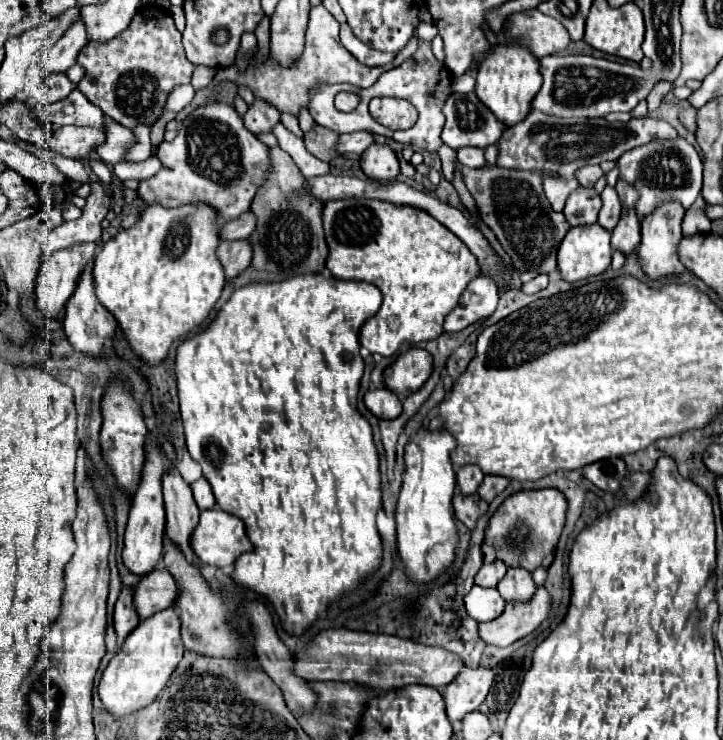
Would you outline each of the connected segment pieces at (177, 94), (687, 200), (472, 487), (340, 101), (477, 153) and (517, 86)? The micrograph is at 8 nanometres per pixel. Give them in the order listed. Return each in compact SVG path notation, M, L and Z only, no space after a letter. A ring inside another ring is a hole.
M179 84L169 92L167 102L165 102L165 110L179 112L193 100L193 96L195 96L195 90L191 84Z
M677 138L675 142L649 142L647 146L629 150L619 158L619 170L621 178L633 184L641 194L637 214L649 214L657 204L669 200L677 200L687 208L701 192L703 162L697 150L683 138Z
M467 464L461 470L457 470L457 484L459 484L461 494L465 494L465 496L475 494L479 488L479 482L483 482L483 476L485 474L475 464Z
M347 92L337 94L335 96L335 106L337 106L339 112L351 112L357 106L357 98L353 94L347 94Z
M463 148L463 150L457 150L457 158L467 168L483 168L483 166L487 166L485 154L479 148Z
M497 44L477 68L475 94L499 120L505 122L505 126L511 126L529 114L531 100L539 92L541 84L543 80L539 72L539 58L533 56L527 46Z

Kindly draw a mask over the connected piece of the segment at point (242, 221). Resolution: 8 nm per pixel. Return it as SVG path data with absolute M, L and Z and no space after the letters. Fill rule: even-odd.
M249 210L245 214L241 214L239 218L227 222L223 228L221 228L221 240L241 240L241 238L247 238L251 236L251 232L255 230L255 214Z

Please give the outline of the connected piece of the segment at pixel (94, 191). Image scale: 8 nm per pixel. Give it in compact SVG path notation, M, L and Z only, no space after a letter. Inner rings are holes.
M89 182L89 186L91 186L91 194L87 196L85 206L81 208L81 218L63 222L59 228L55 228L55 230L51 230L51 234L47 234L47 242L43 242L43 250L41 250L43 258L55 250L61 250L61 248L67 248L67 246L73 246L79 242L97 242L101 238L101 222L111 208L111 196L105 192L101 182Z

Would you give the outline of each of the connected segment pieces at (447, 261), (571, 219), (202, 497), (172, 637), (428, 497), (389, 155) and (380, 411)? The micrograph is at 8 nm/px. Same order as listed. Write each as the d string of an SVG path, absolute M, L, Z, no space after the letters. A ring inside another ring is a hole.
M347 198L325 202L323 208L323 230L329 246L327 268L335 278L341 280L367 280L379 286L383 295L379 312L364 323L361 328L361 346L371 354L393 356L403 344L417 344L423 340L433 340L443 334L443 316L447 316L455 306L465 286L479 276L477 258L463 246L463 242L445 230L441 222L435 222L431 214L413 206L391 204L383 200Z
M579 186L567 198L563 214L571 226L593 224L597 222L597 214L601 210L601 196L595 188Z
M205 478L191 484L191 490L193 490L193 496L195 496L195 502L197 502L199 510L209 510L209 508L213 508L217 504L215 496L213 496L213 490L211 490L211 486L209 486L209 482Z
M125 586L115 604L115 632L119 644L123 640L125 642L121 644L117 656L113 656L107 668L103 670L103 678L99 682L99 698L113 716L121 718L131 712L137 712L139 708L155 700L155 696L163 690L171 672L183 658L185 648L181 642L181 620L173 608L161 610L151 618L139 622L139 614L133 606L133 586Z
M419 430L405 446L405 474L399 494L397 546L405 562L407 574L415 582L429 582L451 566L457 548L457 528L453 522L451 498L455 494L455 472L451 466L451 450L457 446L455 438L445 430Z
M375 144L363 152L361 168L365 176L375 182L391 182L399 174L399 160L389 146Z
M387 388L367 392L365 394L365 406L377 418L397 418L399 410L401 410L399 398Z

